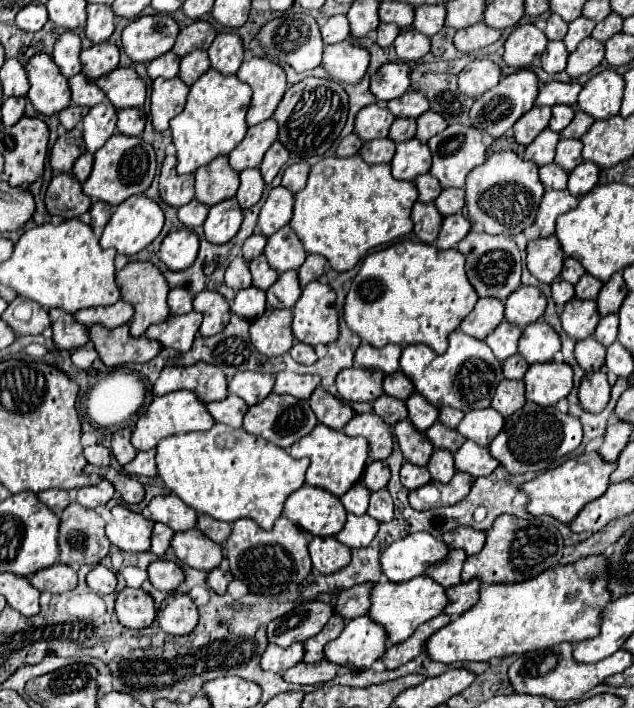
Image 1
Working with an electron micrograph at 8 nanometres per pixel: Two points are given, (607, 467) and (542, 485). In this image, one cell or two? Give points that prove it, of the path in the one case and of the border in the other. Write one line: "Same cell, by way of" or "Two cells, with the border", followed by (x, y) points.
Same cell, by way of (552, 493)

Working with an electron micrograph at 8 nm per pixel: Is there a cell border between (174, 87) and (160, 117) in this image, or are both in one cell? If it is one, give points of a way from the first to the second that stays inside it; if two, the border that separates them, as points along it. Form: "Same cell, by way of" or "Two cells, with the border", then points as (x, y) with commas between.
Same cell, by way of (171, 100)

